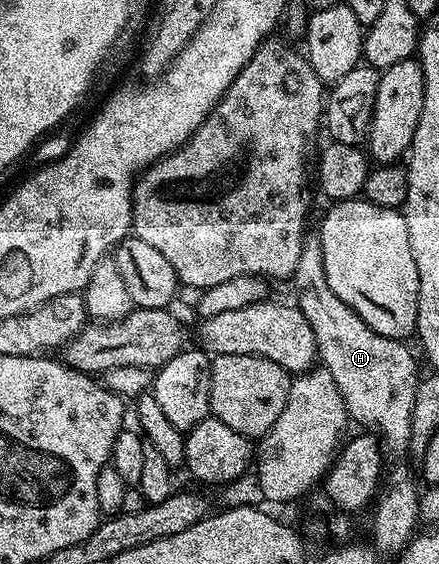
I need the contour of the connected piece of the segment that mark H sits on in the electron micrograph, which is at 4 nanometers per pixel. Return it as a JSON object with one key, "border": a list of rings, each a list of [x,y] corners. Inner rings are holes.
{"border":[[[312,233],[305,238],[302,257],[298,257],[296,272],[292,274],[291,282],[296,283],[295,306],[300,308],[300,312],[310,321],[310,329],[314,329],[316,338],[316,350],[319,362],[323,370],[334,377],[334,385],[344,398],[344,404],[348,410],[348,418],[353,424],[361,423],[361,428],[371,429],[382,440],[383,446],[392,451],[408,451],[412,441],[412,414],[414,413],[414,401],[416,400],[416,359],[412,356],[412,351],[407,346],[407,342],[382,337],[330,289],[330,281],[326,281],[326,269],[322,261],[322,249],[320,248],[319,234]]]}

